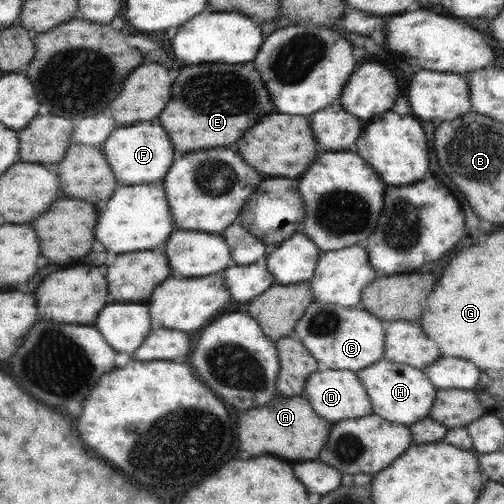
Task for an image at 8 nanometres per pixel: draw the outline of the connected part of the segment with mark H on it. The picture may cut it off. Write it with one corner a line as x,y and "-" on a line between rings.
377,359
371,366
354,372
371,405
371,412
383,420
408,426
428,416
435,389
421,369

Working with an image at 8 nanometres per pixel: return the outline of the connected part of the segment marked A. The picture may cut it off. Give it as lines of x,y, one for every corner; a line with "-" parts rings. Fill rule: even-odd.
277,395
261,406
237,414
237,418
235,418
235,432
237,432
237,440
239,440
239,450
247,452
249,456
267,454
277,459
291,460
291,462
297,463
317,460
317,452
320,452
325,438
327,438
329,427
330,423
324,418
317,416
311,410
309,401
299,395
294,397

